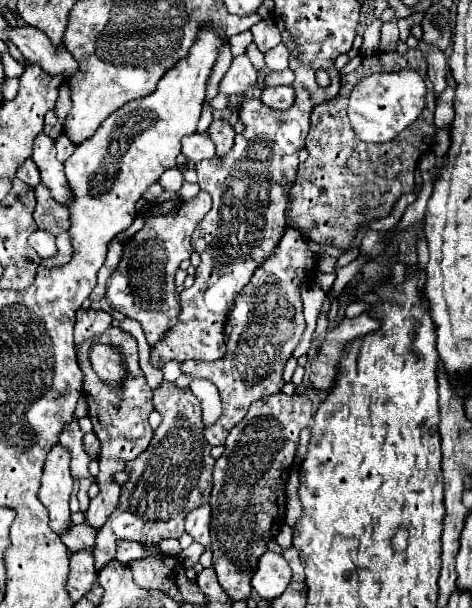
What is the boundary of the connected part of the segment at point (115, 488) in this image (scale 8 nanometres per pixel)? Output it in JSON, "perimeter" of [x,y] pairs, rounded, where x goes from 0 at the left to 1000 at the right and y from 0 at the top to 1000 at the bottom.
{"perimeter":[[[235,536],[231,543],[222,543],[222,549],[206,553],[206,556],[189,556],[180,559],[163,579],[180,572],[193,572],[189,566],[235,566],[235,569],[248,569],[261,576],[261,586],[265,586],[265,602],[269,602],[269,625],[265,625],[265,641],[252,655],[239,655],[239,658],[227,658],[227,641],[222,641],[222,632],[197,615],[197,612],[176,612],[176,648],[189,661],[189,688],[197,694],[197,711],[201,717],[210,720],[214,727],[214,747],[210,747],[210,780],[206,780],[206,799],[210,799],[210,813],[201,819],[193,819],[193,829],[189,829],[189,839],[184,839],[184,859],[201,868],[214,868],[231,845],[248,836],[248,826],[252,826],[252,813],[256,813],[256,799],[239,793],[239,783],[256,773],[265,773],[265,763],[282,753],[290,753],[311,734],[316,734],[316,724],[324,720],[324,707],[311,694],[311,684],[324,678],[324,661],[320,661],[320,651],[324,651],[324,641],[316,638],[299,605],[294,605],[294,592],[290,592],[290,563],[278,549],[261,546],[256,539],[244,539]]]}

